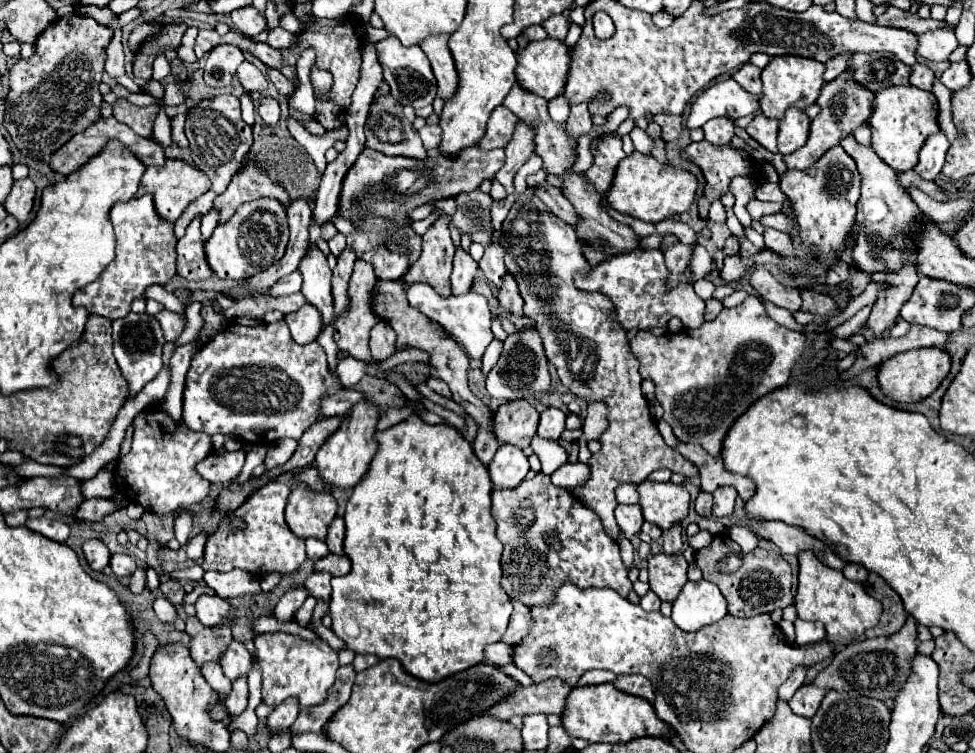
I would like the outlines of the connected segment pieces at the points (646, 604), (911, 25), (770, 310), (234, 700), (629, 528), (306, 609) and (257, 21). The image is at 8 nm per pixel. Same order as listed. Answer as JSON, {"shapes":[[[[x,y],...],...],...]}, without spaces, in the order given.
{"shapes":[[[[648,590],[648,594],[640,598],[640,606],[644,610],[660,610],[660,598],[652,590]]],[[[888,6],[886,10],[884,10],[884,14],[880,14],[878,16],[878,22],[876,24],[880,24],[880,26],[894,26],[894,28],[904,28],[904,30],[910,30],[910,32],[914,32],[914,34],[924,34],[926,30],[938,30],[938,28],[956,28],[956,26],[952,26],[952,24],[948,24],[948,22],[944,22],[944,20],[932,20],[932,18],[928,18],[928,20],[924,20],[924,18],[920,18],[918,14],[912,14],[912,12],[908,12],[908,10],[900,10],[900,8],[894,8],[894,6]]],[[[761,298],[761,301],[766,308],[767,314],[774,321],[778,322],[778,324],[794,331],[801,331],[803,329],[804,326],[796,322],[796,320],[792,316],[792,313],[789,310],[777,307],[776,305],[764,300],[763,298]]],[[[244,678],[244,680],[238,680],[236,684],[232,684],[232,692],[224,700],[224,708],[232,716],[230,720],[234,722],[244,712],[246,706],[248,706],[248,684],[246,684],[246,678]]],[[[618,504],[616,506],[616,522],[620,526],[620,530],[624,532],[626,538],[632,538],[634,534],[640,532],[640,526],[644,522],[642,516],[642,508],[640,504]]],[[[306,598],[306,602],[304,602],[304,604],[298,608],[298,612],[296,612],[296,622],[298,622],[298,626],[308,626],[314,606],[316,606],[316,600],[314,600],[314,598]]],[[[254,6],[234,10],[230,16],[232,16],[234,28],[248,38],[254,38],[256,34],[260,34],[266,28],[266,18]]]]}

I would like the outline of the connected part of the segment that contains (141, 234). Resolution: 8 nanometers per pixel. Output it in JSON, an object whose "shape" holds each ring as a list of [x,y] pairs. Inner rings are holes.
{"shape":[[[148,194],[128,202],[116,202],[110,210],[110,220],[118,226],[116,258],[104,268],[98,280],[74,292],[72,304],[84,306],[90,314],[118,320],[130,312],[132,300],[142,298],[148,286],[166,284],[176,274],[176,238],[172,232],[174,226],[160,220]]]}

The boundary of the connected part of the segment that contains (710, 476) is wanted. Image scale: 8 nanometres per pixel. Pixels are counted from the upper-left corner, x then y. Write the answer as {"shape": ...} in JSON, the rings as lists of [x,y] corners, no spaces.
{"shape":[[[678,440],[676,452],[680,452],[684,458],[688,458],[692,464],[698,466],[698,470],[700,470],[700,488],[704,492],[714,492],[720,486],[732,486],[732,488],[738,490],[742,500],[748,500],[748,496],[752,496],[752,480],[748,480],[740,474],[728,472],[720,458],[710,456],[698,444]]]}

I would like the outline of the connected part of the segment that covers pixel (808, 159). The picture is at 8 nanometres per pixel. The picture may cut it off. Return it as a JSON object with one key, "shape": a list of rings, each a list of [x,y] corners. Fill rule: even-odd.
{"shape":[[[844,70],[838,78],[834,78],[832,82],[828,82],[822,92],[820,98],[816,100],[816,104],[820,106],[820,114],[812,120],[810,124],[810,136],[808,142],[796,150],[794,154],[784,156],[784,162],[788,168],[796,168],[796,170],[806,170],[810,168],[824,152],[828,152],[830,148],[838,146],[842,138],[850,136],[856,128],[868,124],[870,116],[872,116],[872,104],[874,104],[876,94],[872,90],[868,90],[866,86],[862,86],[860,82],[856,82],[852,78],[852,70]]]}

